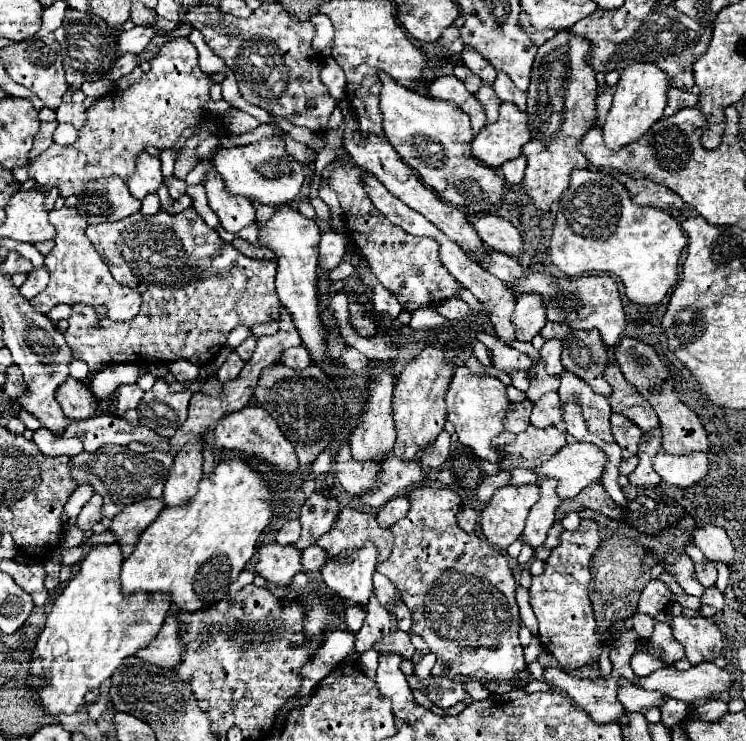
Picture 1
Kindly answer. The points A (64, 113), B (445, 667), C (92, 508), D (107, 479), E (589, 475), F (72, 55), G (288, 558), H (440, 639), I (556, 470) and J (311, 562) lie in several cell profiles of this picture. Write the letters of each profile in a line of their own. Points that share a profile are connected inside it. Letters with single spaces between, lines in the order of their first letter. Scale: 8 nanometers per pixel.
A
B H
C
D
E I
F
G
J

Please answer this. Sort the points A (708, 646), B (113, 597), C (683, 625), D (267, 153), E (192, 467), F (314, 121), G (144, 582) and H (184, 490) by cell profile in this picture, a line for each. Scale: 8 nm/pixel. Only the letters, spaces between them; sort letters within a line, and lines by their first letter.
A C
B
D
E H
F
G

